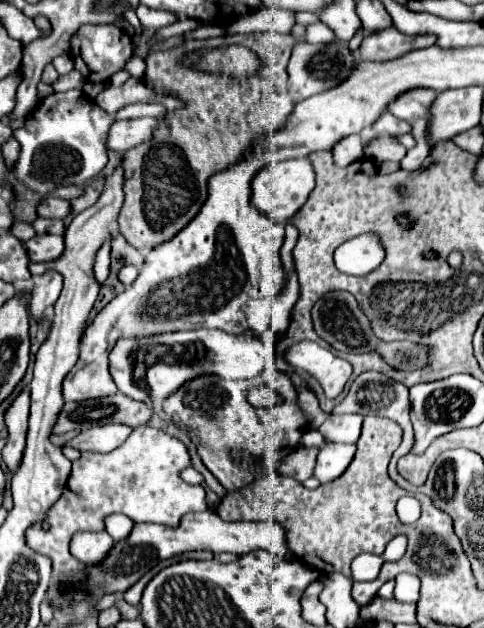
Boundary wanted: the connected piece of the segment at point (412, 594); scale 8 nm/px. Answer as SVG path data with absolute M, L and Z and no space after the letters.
M402 573L396 577L396 589L394 589L394 597L398 601L416 601L418 599L418 577L416 575L408 575Z

